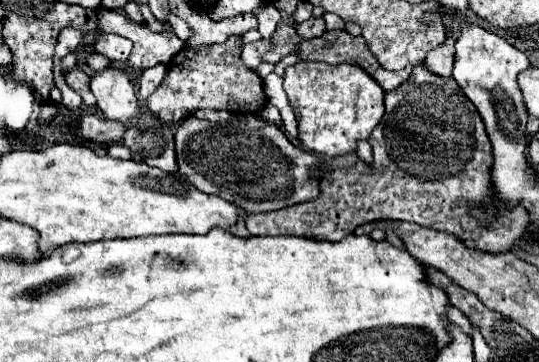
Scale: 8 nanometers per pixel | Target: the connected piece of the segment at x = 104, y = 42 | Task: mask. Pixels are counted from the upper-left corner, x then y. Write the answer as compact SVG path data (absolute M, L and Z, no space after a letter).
M101 33L99 39L95 41L95 53L105 55L113 63L125 63L129 59L133 43L121 35L107 35Z

